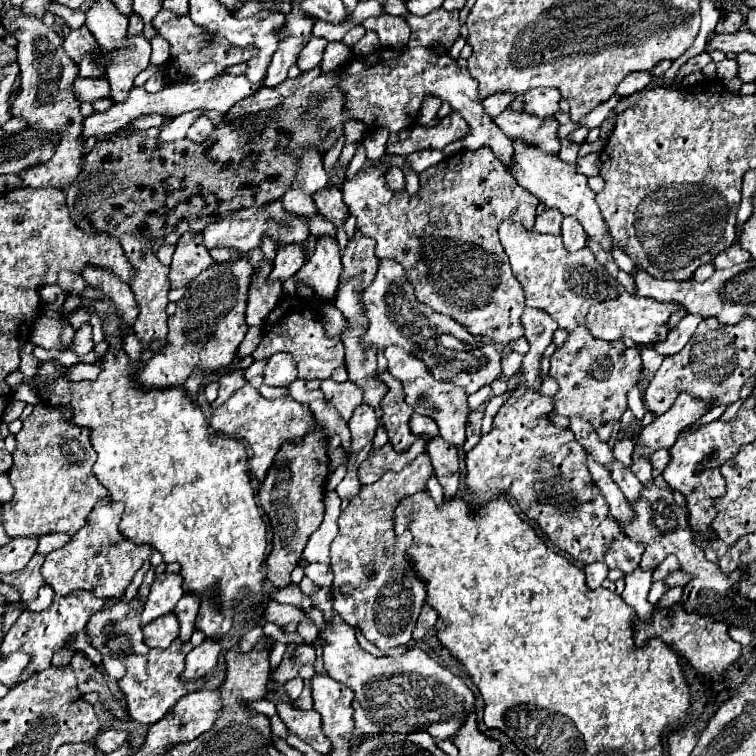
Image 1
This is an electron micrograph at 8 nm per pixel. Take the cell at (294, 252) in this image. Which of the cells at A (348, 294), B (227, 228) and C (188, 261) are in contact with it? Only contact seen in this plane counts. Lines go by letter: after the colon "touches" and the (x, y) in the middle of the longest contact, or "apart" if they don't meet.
A: apart
B: touches (292, 242)
C: apart

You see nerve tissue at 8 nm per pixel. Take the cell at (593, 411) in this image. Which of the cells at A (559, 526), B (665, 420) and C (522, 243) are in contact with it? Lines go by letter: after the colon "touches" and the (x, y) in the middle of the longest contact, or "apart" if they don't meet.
A: touches (553, 404)
B: apart
C: touches (593, 334)

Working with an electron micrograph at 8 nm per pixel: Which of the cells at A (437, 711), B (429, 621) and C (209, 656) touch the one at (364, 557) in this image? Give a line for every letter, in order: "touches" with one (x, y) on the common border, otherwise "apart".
A: touches (349, 624)
B: touches (417, 621)
C: apart

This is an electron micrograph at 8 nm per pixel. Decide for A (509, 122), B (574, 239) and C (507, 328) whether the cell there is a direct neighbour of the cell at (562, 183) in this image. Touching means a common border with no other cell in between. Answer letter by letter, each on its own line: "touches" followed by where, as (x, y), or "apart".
A: touches (535, 145)
B: touches (579, 222)
C: touches (522, 186)

